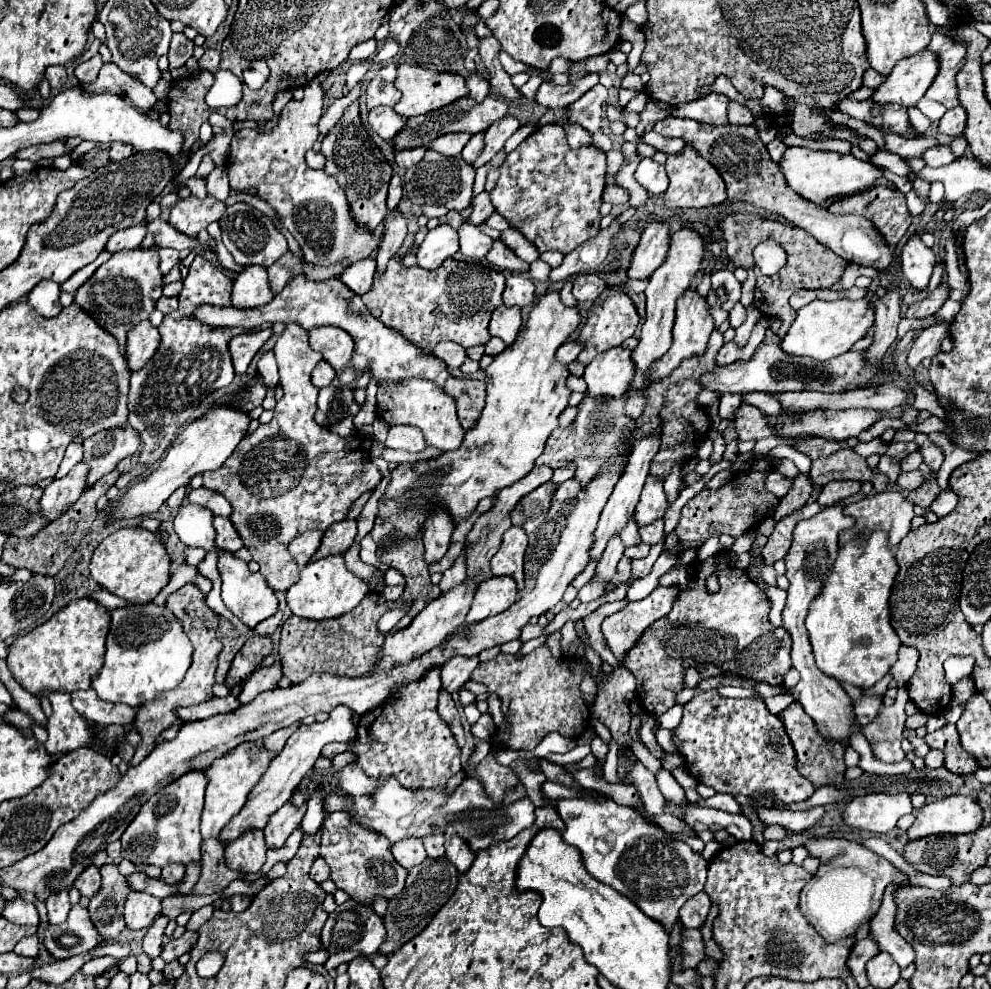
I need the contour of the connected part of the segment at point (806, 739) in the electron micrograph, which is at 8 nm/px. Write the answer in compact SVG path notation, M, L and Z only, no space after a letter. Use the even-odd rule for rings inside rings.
M793 701L781 715L779 715L785 723L785 729L793 741L795 753L797 753L797 769L801 771L801 775L805 775L815 789L823 787L823 785L833 785L837 789L843 789L845 785L845 763L843 763L843 745L835 745L833 741L825 741L819 733L817 727L813 723L813 719L807 717L807 713L801 709L801 705L797 701Z

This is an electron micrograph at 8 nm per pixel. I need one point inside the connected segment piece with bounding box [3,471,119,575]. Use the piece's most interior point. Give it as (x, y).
(45, 553)

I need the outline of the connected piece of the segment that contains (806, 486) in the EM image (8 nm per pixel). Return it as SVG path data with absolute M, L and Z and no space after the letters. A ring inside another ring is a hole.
M799 473L795 479L791 479L791 489L789 493L781 499L779 507L775 509L775 521L779 521L781 517L793 513L795 509L801 509L807 499L811 497L811 479L805 473Z

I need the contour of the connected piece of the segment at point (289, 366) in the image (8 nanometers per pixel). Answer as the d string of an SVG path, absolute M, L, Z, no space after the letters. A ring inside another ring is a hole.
M289 323L279 335L273 351L279 365L279 383L285 391L285 395L279 399L279 407L275 407L275 417L271 423L259 425L253 433L245 435L227 463L221 465L215 473L211 471L211 477L203 477L203 487L221 493L231 503L231 521L253 559L261 565L259 573L265 577L267 585L275 591L287 591L299 579L299 567L287 551L289 541L305 531L325 531L331 523L343 521L351 503L361 493L375 489L381 473L369 457L371 439L365 439L359 433L357 437L351 435L349 439L341 439L315 423L313 413L317 387L311 385L311 371L323 357L311 349L307 331L301 329L301 325Z

